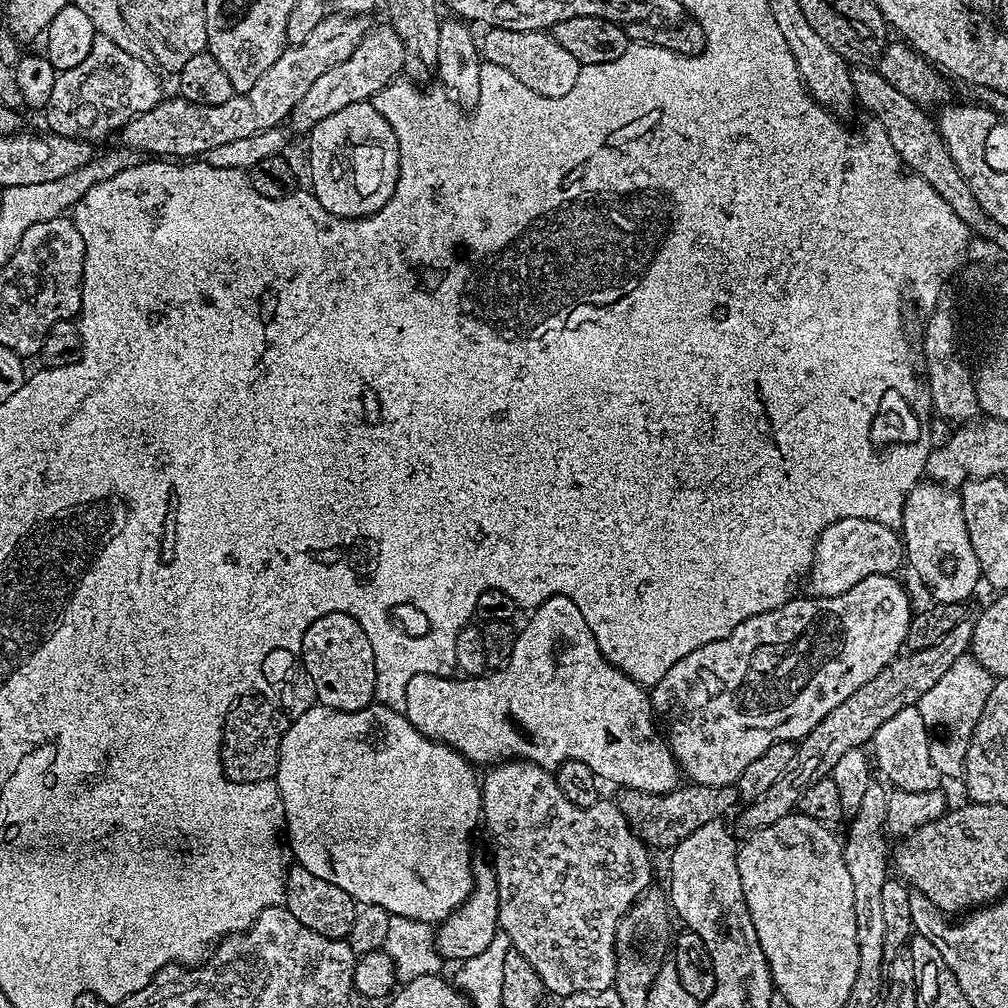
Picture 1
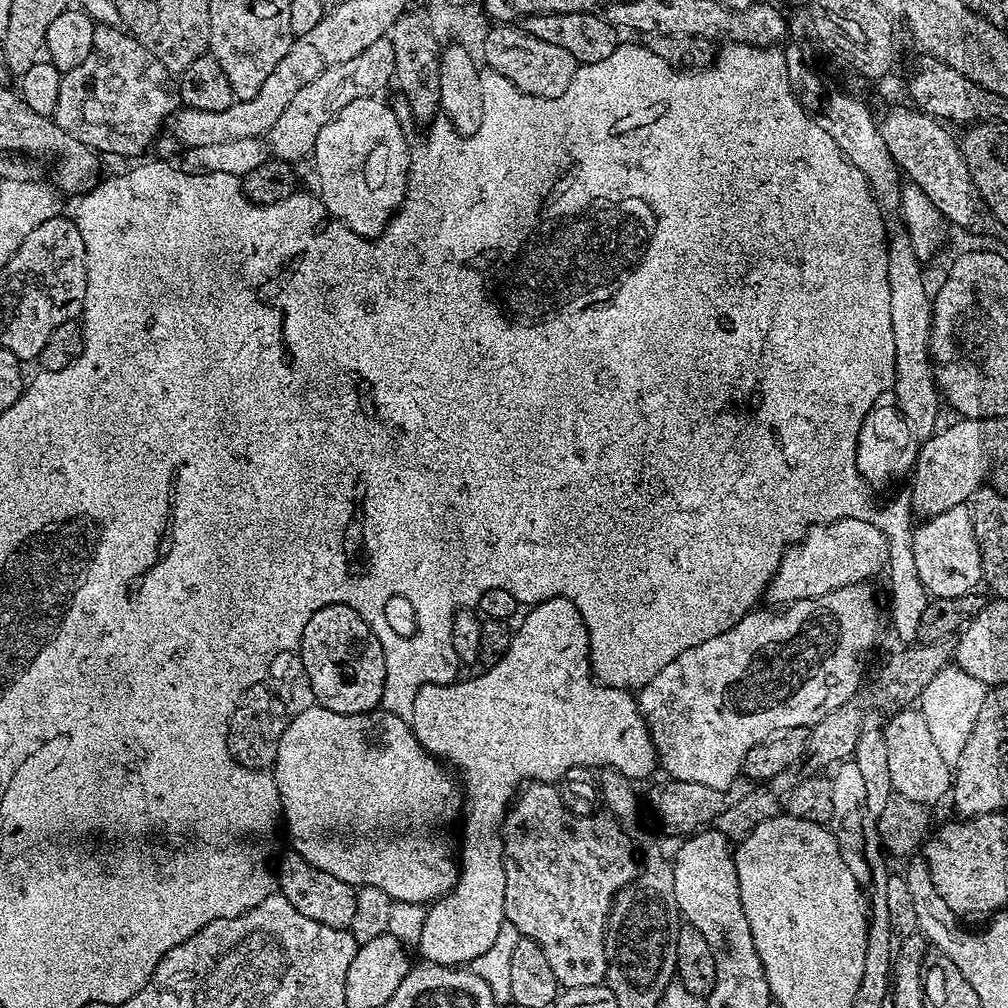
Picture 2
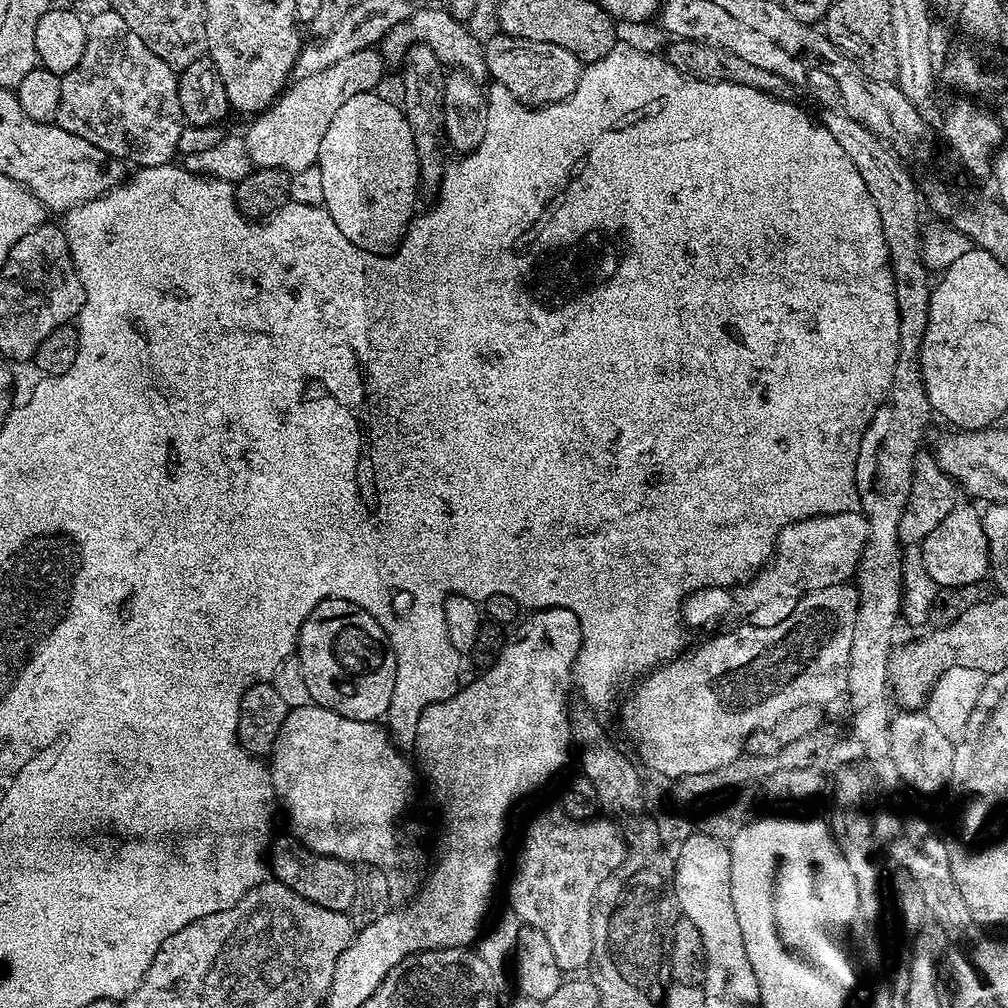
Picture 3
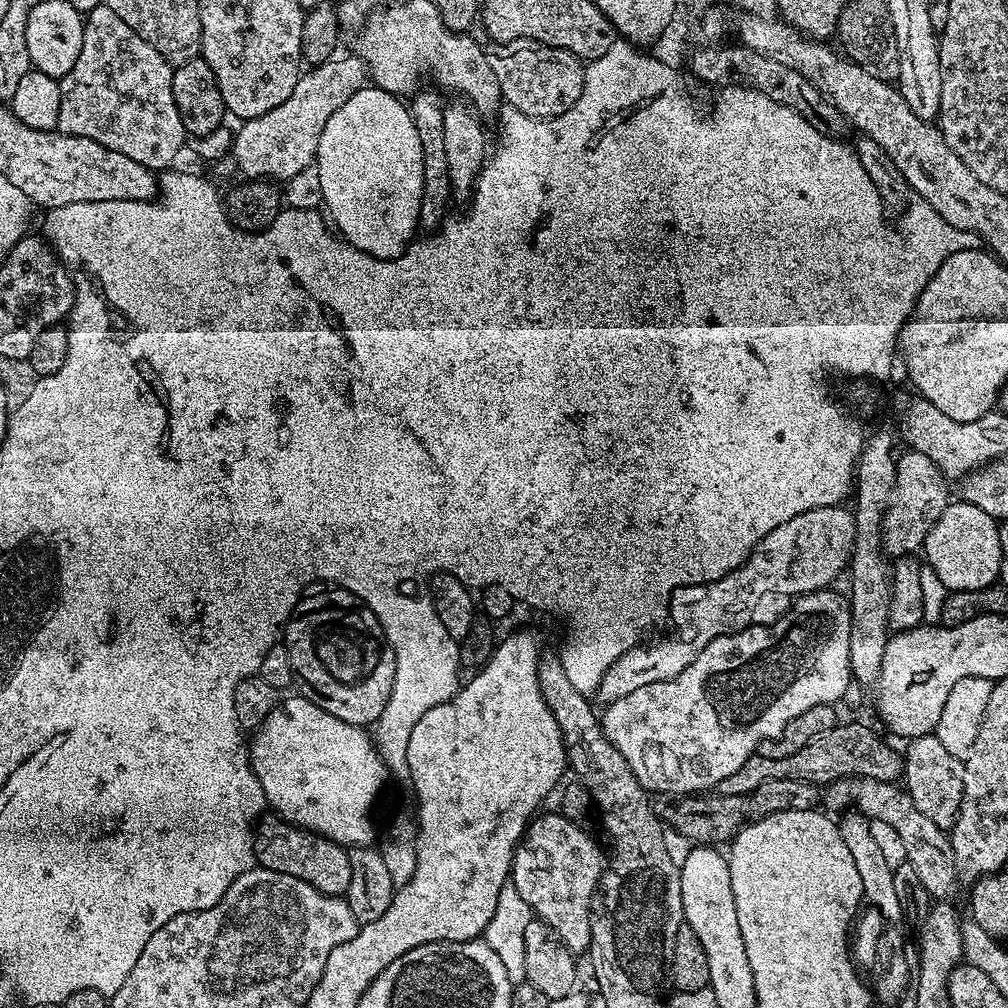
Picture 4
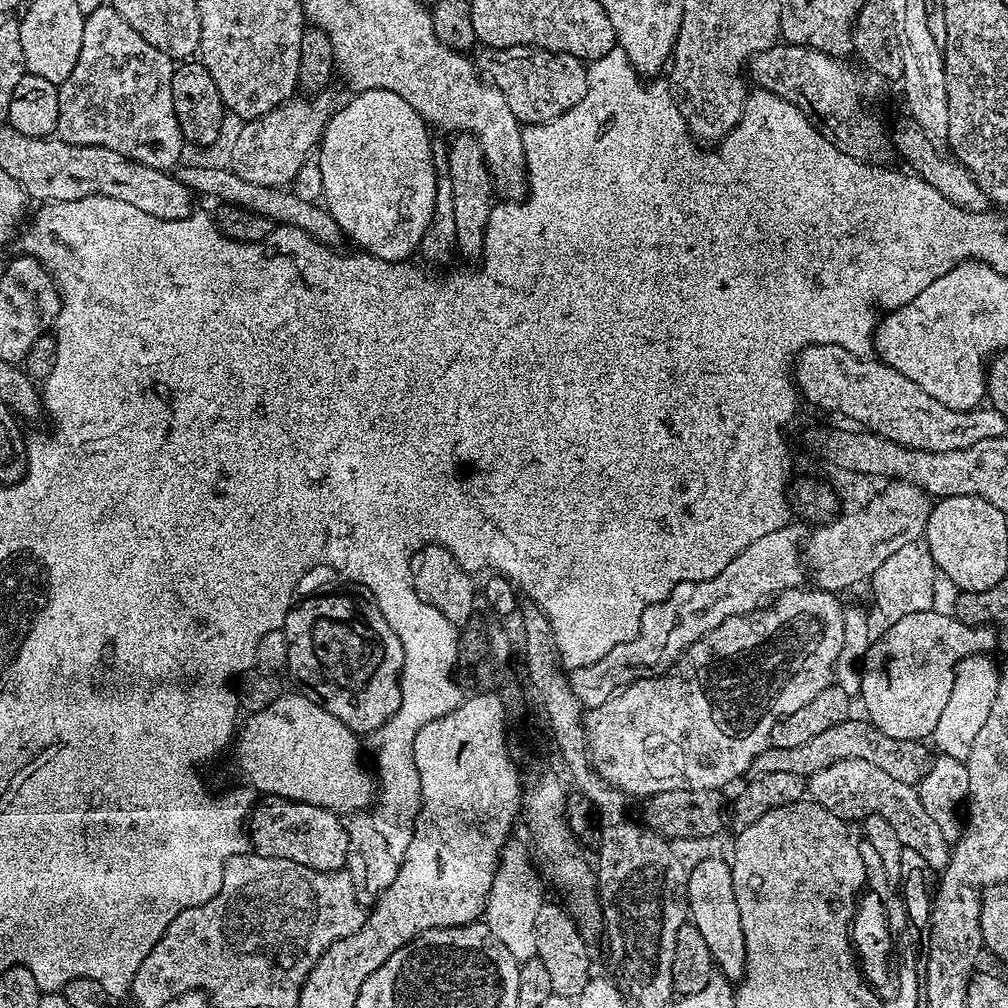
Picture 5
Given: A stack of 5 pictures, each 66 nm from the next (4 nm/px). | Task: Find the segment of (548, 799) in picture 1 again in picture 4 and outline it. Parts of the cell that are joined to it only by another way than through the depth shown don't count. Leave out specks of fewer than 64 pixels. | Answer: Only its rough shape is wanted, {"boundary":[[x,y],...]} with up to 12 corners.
{"boundary":[[559,811],[537,815],[511,875],[574,954],[592,943],[606,852]]}

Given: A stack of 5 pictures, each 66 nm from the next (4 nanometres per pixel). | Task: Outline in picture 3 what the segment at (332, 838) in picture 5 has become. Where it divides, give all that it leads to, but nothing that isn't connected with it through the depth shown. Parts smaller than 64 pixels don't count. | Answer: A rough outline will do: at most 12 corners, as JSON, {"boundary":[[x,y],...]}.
{"boundary":[[295,838],[271,841],[271,875],[351,913],[357,869]]}

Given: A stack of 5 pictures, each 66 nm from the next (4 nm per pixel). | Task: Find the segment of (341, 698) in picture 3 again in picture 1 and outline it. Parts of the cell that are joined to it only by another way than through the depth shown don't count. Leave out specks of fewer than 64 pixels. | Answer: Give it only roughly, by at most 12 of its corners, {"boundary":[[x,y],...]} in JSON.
{"boundary":[[350,614],[306,630],[298,655],[317,701],[375,701],[374,650]]}

